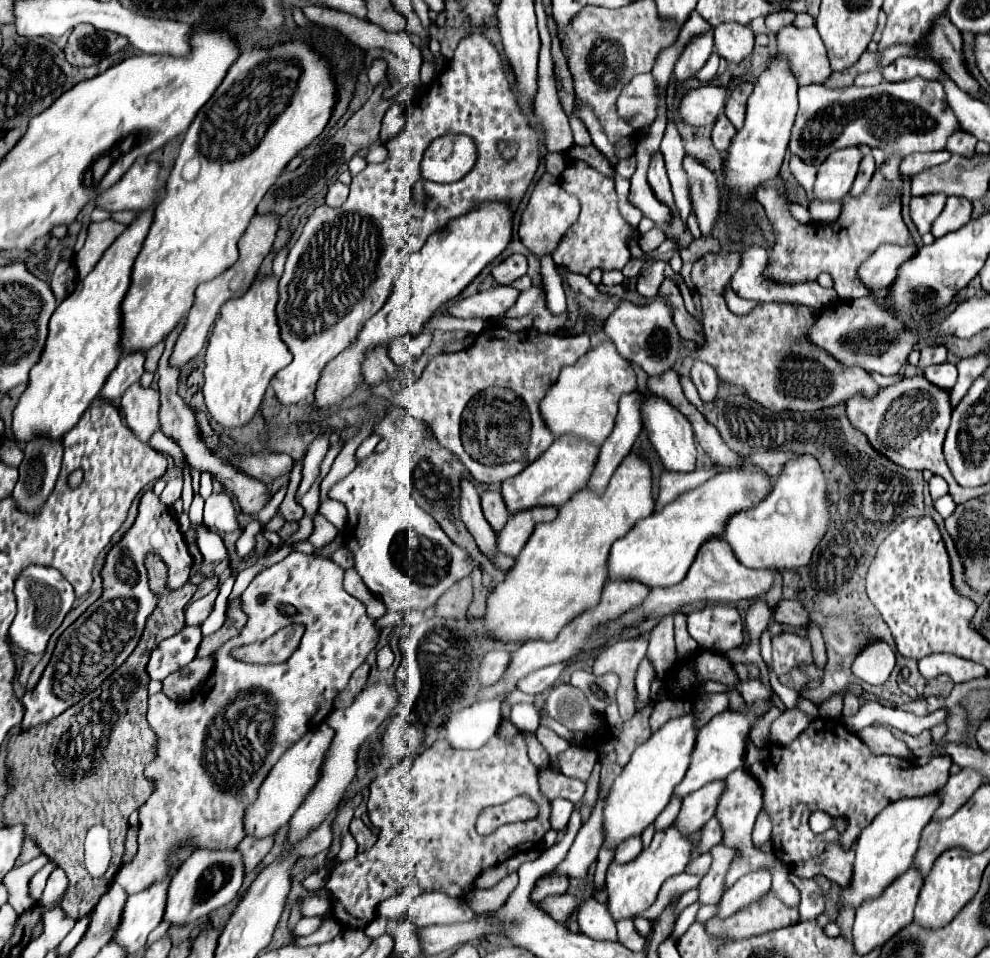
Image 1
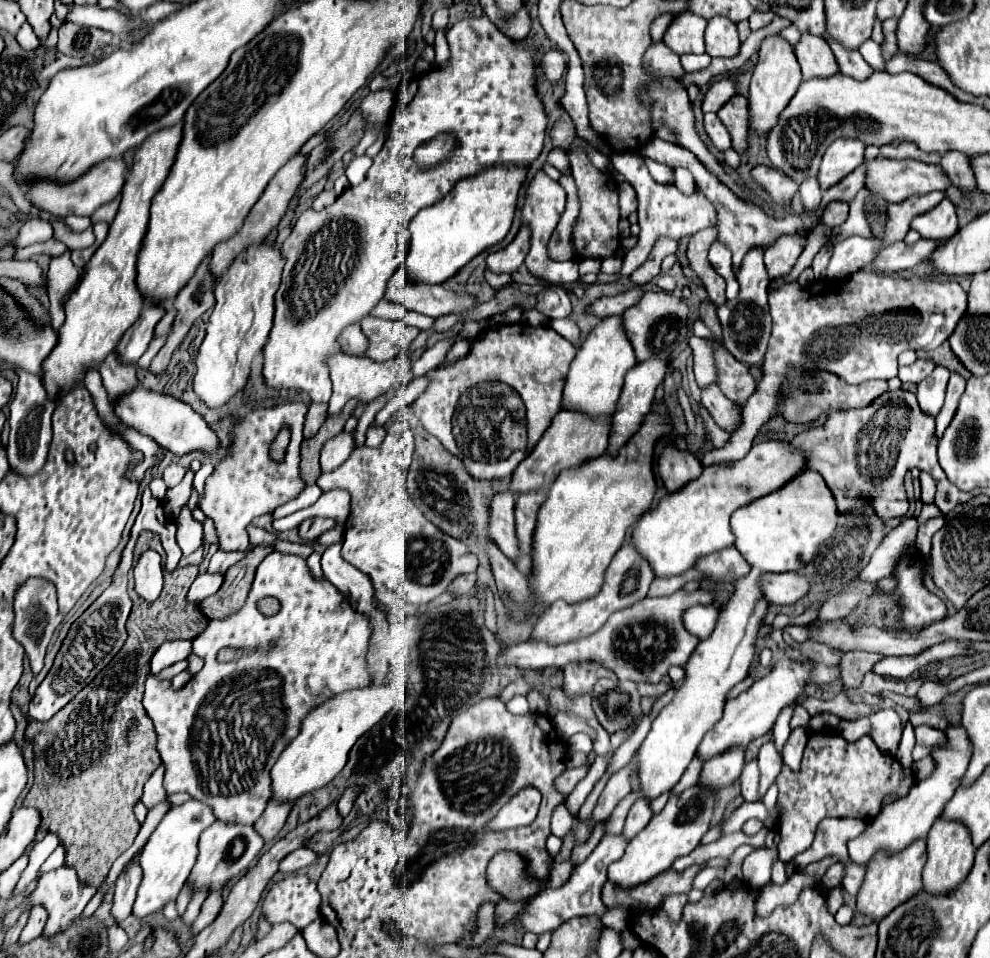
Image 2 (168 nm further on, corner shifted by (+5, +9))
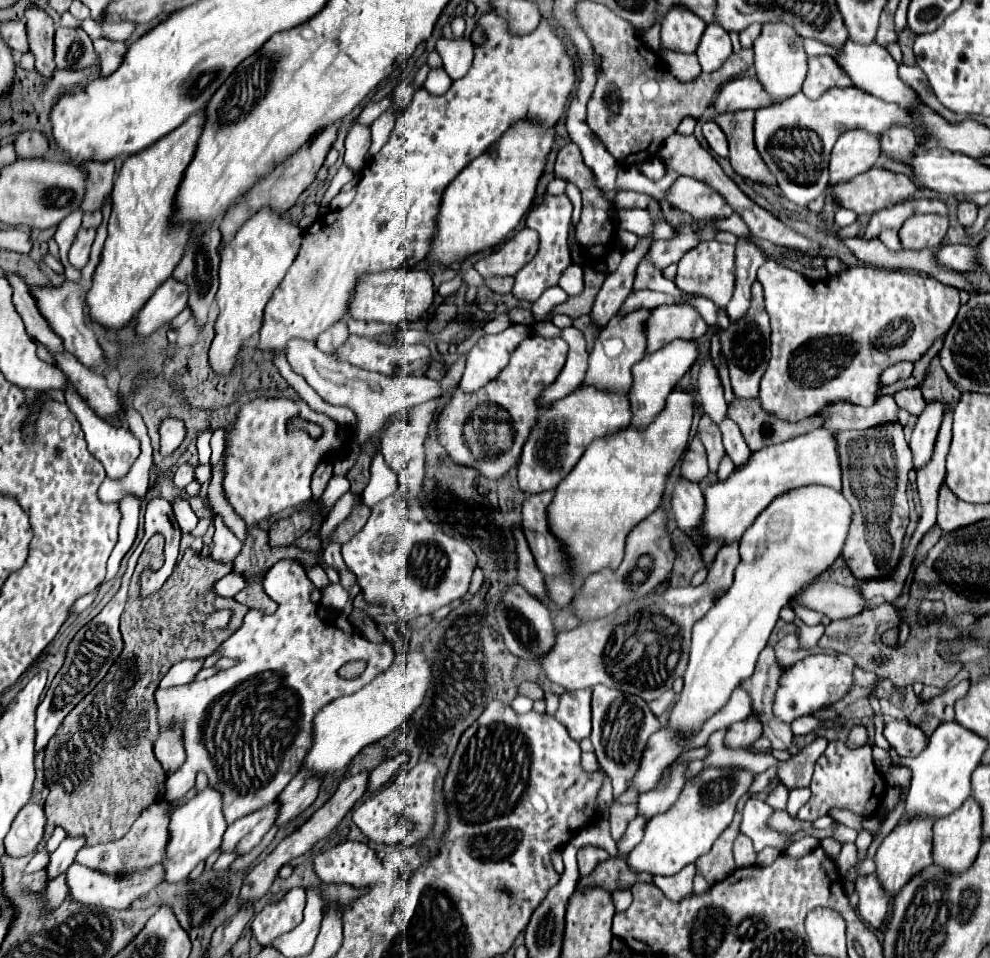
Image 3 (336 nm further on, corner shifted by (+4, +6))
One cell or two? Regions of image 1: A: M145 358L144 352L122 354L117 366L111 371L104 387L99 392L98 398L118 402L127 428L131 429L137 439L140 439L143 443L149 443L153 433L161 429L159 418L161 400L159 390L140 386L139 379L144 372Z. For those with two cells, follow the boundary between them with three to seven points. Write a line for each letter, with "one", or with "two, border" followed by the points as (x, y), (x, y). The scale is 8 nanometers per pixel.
A: two, border (138, 382), (134, 382), (120, 396), (118, 401)

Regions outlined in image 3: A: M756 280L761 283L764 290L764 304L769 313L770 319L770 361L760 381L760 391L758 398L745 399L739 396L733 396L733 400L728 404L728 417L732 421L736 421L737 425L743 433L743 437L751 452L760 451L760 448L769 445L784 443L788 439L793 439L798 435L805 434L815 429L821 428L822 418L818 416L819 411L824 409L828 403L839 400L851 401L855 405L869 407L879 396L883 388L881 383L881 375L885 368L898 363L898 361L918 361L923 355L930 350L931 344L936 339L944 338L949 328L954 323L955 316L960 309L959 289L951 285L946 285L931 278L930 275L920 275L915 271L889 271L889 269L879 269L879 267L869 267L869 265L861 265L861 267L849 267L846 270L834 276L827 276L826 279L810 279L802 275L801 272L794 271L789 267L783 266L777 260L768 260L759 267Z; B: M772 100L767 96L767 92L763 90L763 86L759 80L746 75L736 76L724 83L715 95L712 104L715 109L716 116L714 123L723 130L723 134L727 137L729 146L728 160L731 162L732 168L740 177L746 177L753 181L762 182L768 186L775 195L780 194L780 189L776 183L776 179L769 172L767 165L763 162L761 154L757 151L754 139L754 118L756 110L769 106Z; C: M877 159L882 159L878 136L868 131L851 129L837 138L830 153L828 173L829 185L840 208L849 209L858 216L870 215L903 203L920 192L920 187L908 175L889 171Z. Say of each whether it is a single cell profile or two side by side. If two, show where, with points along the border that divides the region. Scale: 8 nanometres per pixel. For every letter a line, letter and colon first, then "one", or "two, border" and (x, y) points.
A: two, border (758, 398), (759, 405), (764, 410), (781, 420), (796, 422), (809, 415), (817, 416)
B: two, border (755, 110), (739, 109), (716, 114)
C: two, border (879, 164), (873, 165), (848, 180), (838, 182), (831, 187)

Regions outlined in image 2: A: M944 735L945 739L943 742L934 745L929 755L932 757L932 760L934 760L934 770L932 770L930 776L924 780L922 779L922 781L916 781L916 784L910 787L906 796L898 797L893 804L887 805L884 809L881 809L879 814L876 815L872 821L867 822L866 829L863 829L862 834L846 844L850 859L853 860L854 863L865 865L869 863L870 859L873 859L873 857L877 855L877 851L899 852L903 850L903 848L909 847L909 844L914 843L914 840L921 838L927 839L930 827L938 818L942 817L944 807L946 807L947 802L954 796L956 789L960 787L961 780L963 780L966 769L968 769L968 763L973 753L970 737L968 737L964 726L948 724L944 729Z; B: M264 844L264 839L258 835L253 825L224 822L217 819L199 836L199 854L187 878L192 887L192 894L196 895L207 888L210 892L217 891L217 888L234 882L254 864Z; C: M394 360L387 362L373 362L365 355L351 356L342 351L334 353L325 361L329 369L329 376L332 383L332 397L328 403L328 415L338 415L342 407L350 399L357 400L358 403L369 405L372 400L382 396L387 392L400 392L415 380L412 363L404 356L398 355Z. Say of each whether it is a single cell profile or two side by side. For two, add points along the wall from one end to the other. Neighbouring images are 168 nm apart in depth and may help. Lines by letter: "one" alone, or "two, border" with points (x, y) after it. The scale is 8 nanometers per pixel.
A: one
B: one
C: one

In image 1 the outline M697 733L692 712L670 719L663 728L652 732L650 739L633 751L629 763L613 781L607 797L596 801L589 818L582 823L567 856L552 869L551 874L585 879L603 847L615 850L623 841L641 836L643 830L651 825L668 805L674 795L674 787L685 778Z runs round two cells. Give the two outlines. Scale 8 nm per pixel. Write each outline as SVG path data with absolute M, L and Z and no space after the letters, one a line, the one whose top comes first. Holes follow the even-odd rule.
M689 712L682 717L670 719L633 751L629 763L623 767L622 773L613 781L604 798L604 848L615 850L623 841L641 836L643 830L657 819L674 795L674 787L685 778L697 733L694 714Z
M604 798L596 801L589 818L582 823L567 856L551 871L551 874L566 875L567 878L585 879L593 862L597 861L603 848L603 812Z

